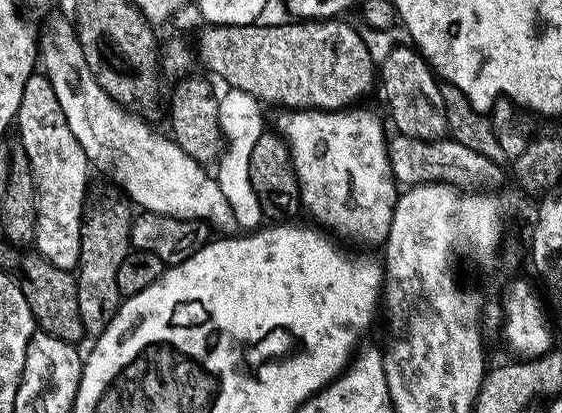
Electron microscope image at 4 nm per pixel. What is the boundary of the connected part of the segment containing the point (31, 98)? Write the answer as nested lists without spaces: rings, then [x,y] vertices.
[[[36,72],[29,76],[29,80],[25,80],[25,92],[21,92],[21,104],[19,105],[21,113],[17,118],[17,130],[19,126],[18,145],[22,146],[23,151],[29,156],[29,164],[31,171],[35,177],[35,241],[34,249],[45,260],[49,260],[49,264],[53,264],[62,270],[74,271],[79,265],[79,257],[81,256],[81,230],[84,219],[85,203],[87,198],[87,170],[89,171],[89,163],[85,152],[81,148],[81,144],[77,144],[77,136],[73,136],[73,132],[69,132],[69,120],[65,120],[65,112],[61,112],[61,104],[57,100],[57,92],[53,92],[53,84],[47,78],[46,73]]]

